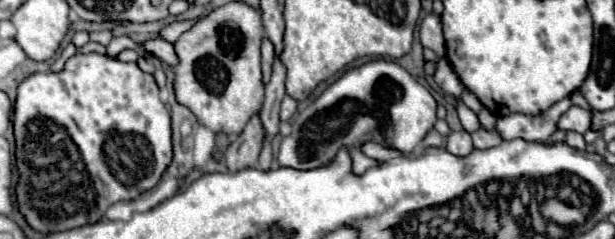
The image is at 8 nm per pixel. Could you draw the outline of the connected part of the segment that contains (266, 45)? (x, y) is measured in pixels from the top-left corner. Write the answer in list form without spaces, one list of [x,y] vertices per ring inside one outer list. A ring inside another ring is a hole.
[[[265,38],[263,40],[263,46],[261,46],[261,64],[263,64],[263,82],[267,84],[269,82],[269,76],[271,76],[271,64],[273,64],[273,44]]]

